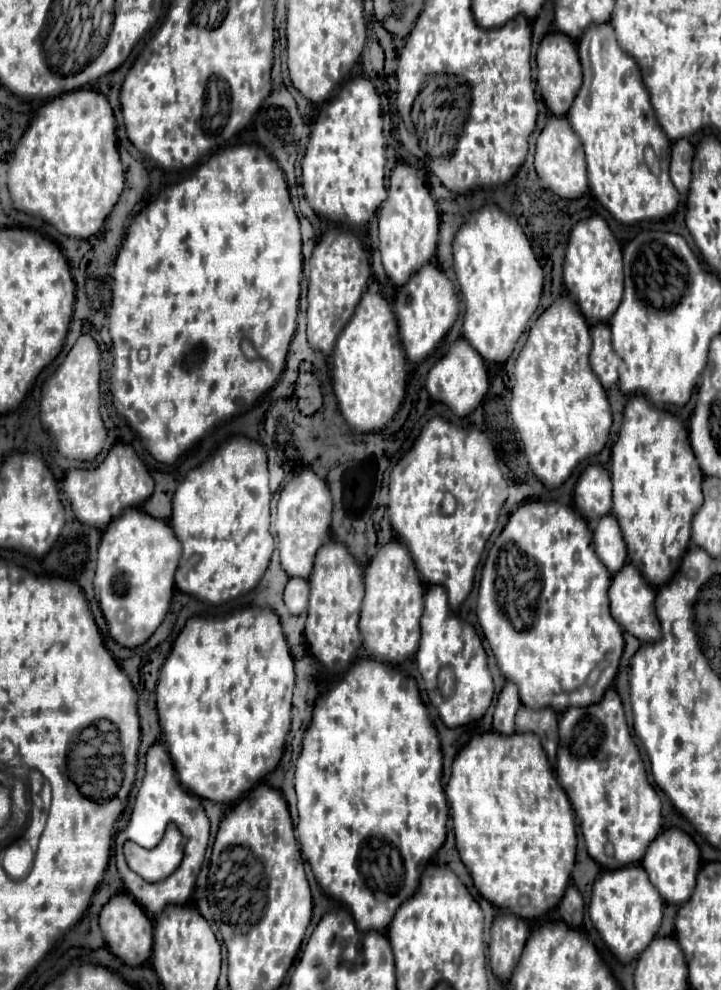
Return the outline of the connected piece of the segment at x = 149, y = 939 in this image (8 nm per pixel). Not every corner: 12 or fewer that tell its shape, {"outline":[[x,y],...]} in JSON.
{"outline":[[129,893],[101,909],[105,943],[127,965],[151,955],[153,925]]}

